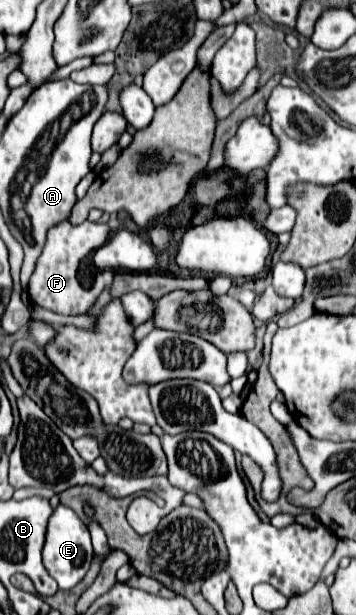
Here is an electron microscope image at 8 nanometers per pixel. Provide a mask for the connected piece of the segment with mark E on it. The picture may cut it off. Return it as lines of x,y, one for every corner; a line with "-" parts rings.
59,504
53,510
49,518
49,526
47,526
47,538
43,546
45,570
57,580
61,590
71,590
87,574
91,558
93,558
93,546
91,546
91,536
89,536
87,526
79,520
79,516
71,508

